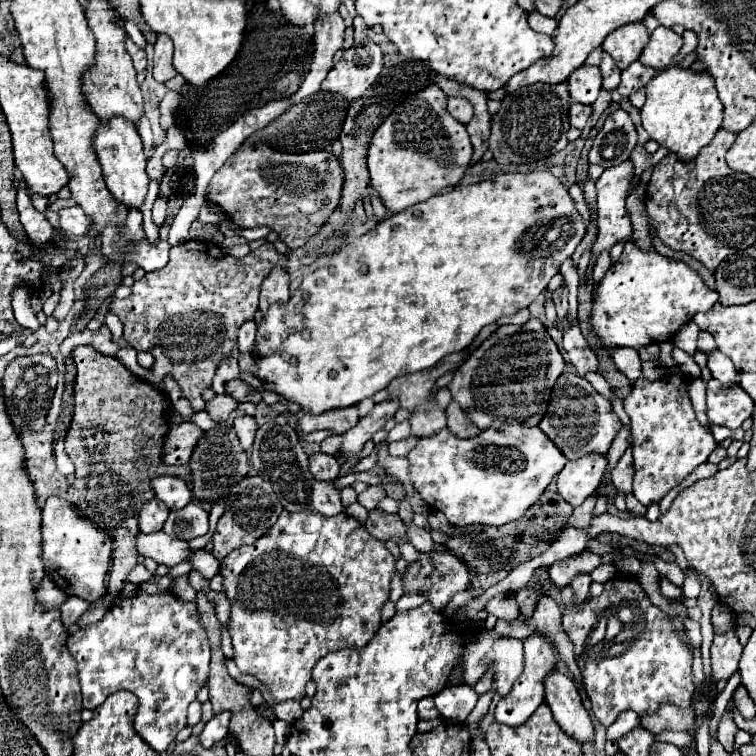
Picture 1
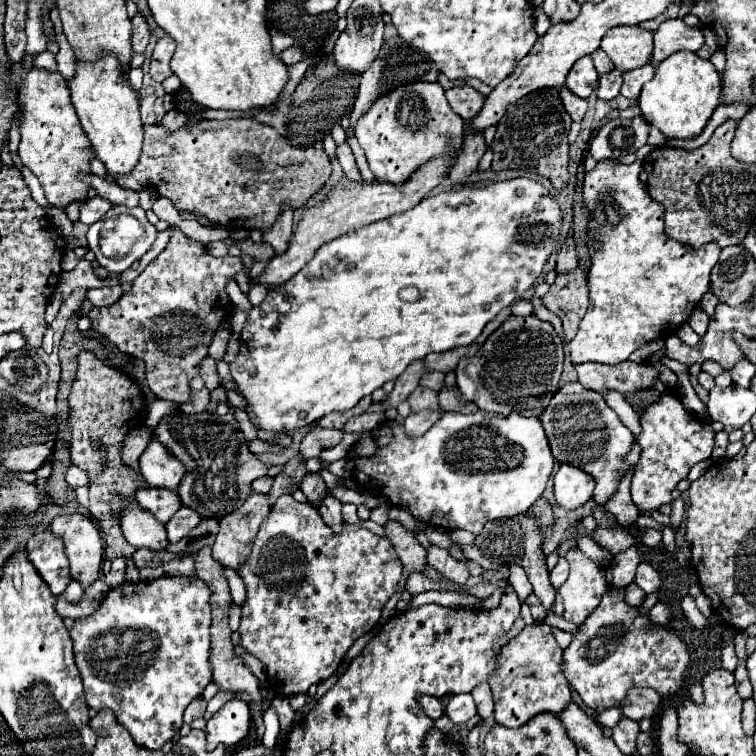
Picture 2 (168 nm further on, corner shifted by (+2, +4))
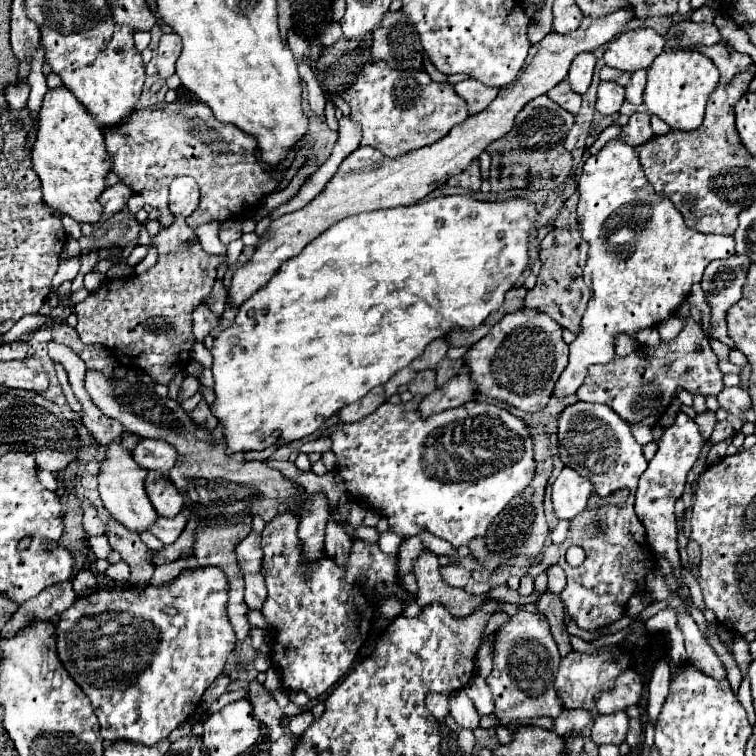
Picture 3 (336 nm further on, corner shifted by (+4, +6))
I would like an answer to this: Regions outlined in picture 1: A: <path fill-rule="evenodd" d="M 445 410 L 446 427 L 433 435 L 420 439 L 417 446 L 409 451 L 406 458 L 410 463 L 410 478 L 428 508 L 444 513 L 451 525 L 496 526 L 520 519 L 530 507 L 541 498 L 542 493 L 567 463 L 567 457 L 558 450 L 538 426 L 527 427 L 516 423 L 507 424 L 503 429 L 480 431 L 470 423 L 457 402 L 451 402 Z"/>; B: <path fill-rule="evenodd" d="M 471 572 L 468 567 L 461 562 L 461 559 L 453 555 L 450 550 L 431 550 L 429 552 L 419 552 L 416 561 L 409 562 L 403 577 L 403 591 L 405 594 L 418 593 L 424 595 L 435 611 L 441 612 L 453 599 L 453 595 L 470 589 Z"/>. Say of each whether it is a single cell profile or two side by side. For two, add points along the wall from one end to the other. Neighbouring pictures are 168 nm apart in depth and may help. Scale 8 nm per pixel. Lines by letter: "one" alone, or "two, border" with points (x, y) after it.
A: two, border (446, 425), (455, 436), (464, 439), (475, 436), (480, 431)
B: one

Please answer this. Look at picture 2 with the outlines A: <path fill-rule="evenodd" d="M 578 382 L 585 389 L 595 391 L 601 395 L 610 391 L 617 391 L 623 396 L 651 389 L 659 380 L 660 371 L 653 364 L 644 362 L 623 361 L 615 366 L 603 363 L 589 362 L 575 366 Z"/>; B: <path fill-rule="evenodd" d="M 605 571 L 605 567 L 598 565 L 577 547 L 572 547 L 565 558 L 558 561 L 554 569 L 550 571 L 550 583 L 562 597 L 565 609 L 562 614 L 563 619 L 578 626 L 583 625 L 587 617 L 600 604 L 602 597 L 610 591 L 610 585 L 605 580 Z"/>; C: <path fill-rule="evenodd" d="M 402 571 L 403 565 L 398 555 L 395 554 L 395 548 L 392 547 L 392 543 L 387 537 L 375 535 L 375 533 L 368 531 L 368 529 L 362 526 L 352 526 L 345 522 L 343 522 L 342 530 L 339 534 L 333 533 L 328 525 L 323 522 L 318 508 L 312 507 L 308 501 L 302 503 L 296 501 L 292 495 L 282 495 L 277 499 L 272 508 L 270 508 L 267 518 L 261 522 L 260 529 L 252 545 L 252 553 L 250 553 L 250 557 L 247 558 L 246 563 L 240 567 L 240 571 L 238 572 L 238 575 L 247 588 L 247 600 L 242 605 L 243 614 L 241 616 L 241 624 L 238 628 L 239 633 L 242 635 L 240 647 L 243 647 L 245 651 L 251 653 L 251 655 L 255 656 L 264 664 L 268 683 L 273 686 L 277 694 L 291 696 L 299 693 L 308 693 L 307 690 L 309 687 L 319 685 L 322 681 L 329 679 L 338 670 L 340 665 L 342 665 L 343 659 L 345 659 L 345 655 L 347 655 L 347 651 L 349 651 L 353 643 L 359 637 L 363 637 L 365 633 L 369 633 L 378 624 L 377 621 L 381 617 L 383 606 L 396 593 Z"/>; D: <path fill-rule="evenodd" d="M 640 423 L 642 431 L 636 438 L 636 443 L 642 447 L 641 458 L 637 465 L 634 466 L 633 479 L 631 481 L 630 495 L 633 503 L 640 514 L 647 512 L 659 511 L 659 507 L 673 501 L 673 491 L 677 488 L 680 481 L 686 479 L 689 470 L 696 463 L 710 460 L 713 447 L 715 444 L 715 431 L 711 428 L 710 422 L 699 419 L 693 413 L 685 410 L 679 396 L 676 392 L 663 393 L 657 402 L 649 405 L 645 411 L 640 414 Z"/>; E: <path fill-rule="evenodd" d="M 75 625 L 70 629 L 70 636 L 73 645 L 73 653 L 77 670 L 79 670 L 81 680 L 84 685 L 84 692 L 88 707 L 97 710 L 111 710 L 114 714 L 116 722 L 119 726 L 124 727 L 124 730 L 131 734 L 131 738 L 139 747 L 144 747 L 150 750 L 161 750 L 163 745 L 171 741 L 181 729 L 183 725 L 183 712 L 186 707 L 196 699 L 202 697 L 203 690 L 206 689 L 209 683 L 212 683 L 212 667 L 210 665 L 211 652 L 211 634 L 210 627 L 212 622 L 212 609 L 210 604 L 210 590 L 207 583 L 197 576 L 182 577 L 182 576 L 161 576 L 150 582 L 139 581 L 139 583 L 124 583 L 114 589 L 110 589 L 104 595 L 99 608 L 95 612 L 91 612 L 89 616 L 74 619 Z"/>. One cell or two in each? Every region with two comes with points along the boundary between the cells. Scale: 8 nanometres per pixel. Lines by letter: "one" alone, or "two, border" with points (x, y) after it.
A: one
B: two, border (563, 558), (568, 564), (569, 569), (567, 578), (558, 590)
C: one
D: one
E: one

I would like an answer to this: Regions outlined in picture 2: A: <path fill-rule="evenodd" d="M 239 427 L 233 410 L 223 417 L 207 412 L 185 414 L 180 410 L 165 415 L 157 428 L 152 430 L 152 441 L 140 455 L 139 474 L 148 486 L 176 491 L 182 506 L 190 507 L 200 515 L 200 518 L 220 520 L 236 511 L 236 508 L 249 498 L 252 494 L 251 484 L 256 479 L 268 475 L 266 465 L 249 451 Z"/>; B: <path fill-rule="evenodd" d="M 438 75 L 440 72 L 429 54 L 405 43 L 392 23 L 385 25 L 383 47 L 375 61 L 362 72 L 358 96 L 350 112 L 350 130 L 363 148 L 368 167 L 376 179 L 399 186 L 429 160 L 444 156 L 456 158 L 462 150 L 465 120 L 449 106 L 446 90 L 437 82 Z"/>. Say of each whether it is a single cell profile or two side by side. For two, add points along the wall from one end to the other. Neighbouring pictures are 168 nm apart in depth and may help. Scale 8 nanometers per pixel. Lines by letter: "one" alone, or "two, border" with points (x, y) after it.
A: two, border (152, 438), (156, 438), (183, 466), (183, 475), (178, 482), (176, 490)
B: two, border (436, 82), (412, 81), (381, 94), (362, 113), (353, 130)

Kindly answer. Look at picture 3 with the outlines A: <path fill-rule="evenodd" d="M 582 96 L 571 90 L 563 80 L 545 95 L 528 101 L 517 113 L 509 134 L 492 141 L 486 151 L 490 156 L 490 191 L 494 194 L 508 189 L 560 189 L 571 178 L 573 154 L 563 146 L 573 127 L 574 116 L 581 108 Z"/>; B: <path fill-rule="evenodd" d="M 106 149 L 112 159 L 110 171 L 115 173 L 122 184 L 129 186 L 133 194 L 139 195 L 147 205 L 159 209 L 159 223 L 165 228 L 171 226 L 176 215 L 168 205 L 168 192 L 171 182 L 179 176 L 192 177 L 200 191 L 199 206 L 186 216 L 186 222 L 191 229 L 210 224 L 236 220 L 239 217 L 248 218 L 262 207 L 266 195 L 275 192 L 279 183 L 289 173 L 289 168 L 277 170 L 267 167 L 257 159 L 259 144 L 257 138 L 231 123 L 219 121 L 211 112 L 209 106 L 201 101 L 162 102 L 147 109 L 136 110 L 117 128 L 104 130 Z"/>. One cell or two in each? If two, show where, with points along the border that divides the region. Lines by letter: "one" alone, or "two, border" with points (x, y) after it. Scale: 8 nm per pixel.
A: two, border (546, 93), (560, 105), (574, 115)
B: one

